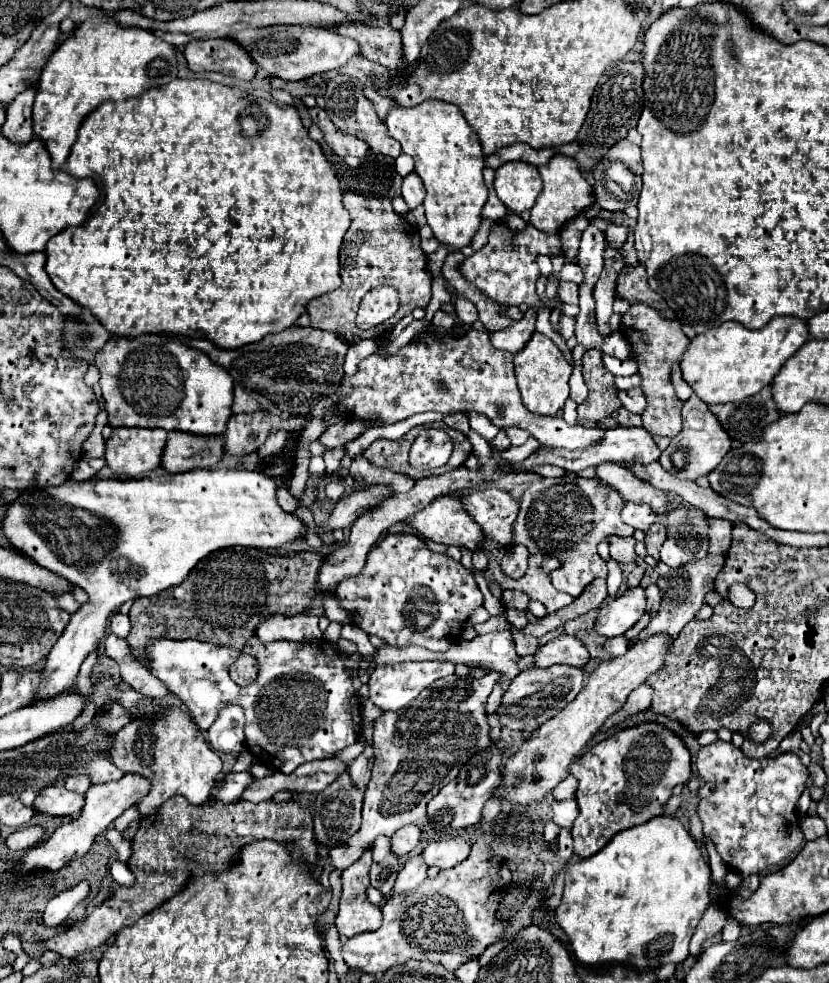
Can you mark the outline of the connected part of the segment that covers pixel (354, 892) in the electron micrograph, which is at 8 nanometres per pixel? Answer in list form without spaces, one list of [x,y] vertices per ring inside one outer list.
[[[365,851],[361,859],[347,867],[341,875],[343,895],[339,901],[335,925],[337,931],[345,937],[375,931],[381,927],[381,909],[373,905],[365,895],[365,889],[369,887],[369,867],[371,851]]]

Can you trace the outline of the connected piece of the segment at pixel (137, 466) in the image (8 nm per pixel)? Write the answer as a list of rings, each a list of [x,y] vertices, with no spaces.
[[[121,427],[121,429],[115,429],[111,439],[107,441],[105,461],[113,473],[127,473],[131,477],[145,477],[145,475],[151,475],[155,469],[161,467],[165,443],[167,443],[167,431],[165,429]]]

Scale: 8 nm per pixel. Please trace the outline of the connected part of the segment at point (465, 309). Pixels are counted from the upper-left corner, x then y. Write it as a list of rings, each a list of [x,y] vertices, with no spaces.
[[[457,299],[455,301],[455,311],[457,311],[457,317],[459,317],[461,323],[475,323],[479,319],[475,305],[469,303],[467,299]]]

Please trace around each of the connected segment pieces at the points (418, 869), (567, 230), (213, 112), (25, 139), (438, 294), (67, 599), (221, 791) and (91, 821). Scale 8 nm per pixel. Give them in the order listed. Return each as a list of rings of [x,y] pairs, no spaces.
[[[419,855],[407,859],[405,867],[399,871],[397,875],[397,881],[395,881],[395,887],[393,891],[387,895],[387,899],[391,895],[397,895],[397,893],[409,893],[409,891],[415,891],[427,877],[427,865],[421,861]]]
[[[577,215],[561,229],[561,239],[565,239],[565,259],[575,263],[577,261],[577,247],[581,243],[581,231],[587,227],[587,217]]]
[[[175,77],[173,81],[169,81],[167,85],[163,87],[153,87],[149,91],[145,91],[143,95],[139,97],[131,97],[131,99],[125,99],[125,101],[105,101],[101,103],[95,111],[91,111],[79,131],[77,131],[77,141],[71,149],[71,155],[65,163],[65,169],[75,175],[75,177],[91,177],[97,185],[99,185],[99,205],[93,207],[93,211],[89,213],[89,219],[81,225],[81,229],[77,227],[67,227],[65,231],[61,231],[61,235],[55,235],[53,239],[49,239],[49,247],[45,247],[45,255],[47,255],[47,273],[53,281],[53,285],[67,297],[71,297],[77,305],[83,305],[83,307],[89,307],[91,313],[105,325],[107,331],[111,331],[113,335],[121,335],[121,337],[133,337],[133,335],[143,335],[143,333],[181,333],[181,335],[187,335],[187,337],[207,337],[211,339],[215,345],[223,347],[223,349],[237,349],[241,345],[247,345],[247,343],[255,343],[255,341],[261,341],[267,333],[277,333],[277,331],[283,331],[291,325],[295,325],[297,317],[301,313],[305,313],[305,305],[307,301],[311,301],[313,297],[319,297],[319,295],[325,295],[329,291],[335,291],[339,285],[341,285],[341,277],[339,277],[339,251],[341,251],[341,245],[343,245],[343,237],[349,229],[349,213],[345,211],[341,199],[343,199],[343,191],[339,187],[339,179],[335,177],[331,165],[327,163],[325,155],[323,155],[323,149],[317,141],[313,141],[307,133],[307,129],[303,127],[303,121],[299,117],[299,111],[293,107],[293,105],[287,105],[287,107],[279,107],[273,99],[259,99],[259,97],[253,97],[253,95],[247,95],[245,89],[239,89],[239,87],[225,87],[225,85],[219,85],[219,83],[213,83],[209,79],[179,79]]]
[[[35,87],[19,93],[7,107],[7,121],[3,125],[3,133],[13,143],[29,143],[33,139],[33,101]]]
[[[433,277],[433,299],[431,299],[431,303],[429,303],[429,307],[425,309],[425,319],[427,321],[431,321],[431,317],[433,317],[433,313],[443,305],[443,303],[449,303],[451,301],[451,295],[445,291],[445,281],[443,281],[443,277]]]
[[[61,593],[61,595],[55,595],[55,597],[57,597],[57,603],[59,603],[59,607],[61,607],[61,609],[65,609],[67,613],[73,613],[73,611],[77,611],[79,603],[73,599],[73,595],[71,595],[71,593]]]
[[[227,773],[225,779],[215,787],[217,793],[215,797],[211,797],[213,801],[221,801],[221,803],[233,803],[239,799],[239,795],[243,793],[243,789],[253,781],[251,773]]]
[[[125,773],[119,781],[109,781],[109,783],[101,783],[101,785],[91,785],[87,795],[85,795],[85,807],[81,809],[79,819],[73,819],[67,825],[61,825],[49,839],[41,841],[39,845],[35,845],[33,849],[29,849],[23,857],[21,857],[21,873],[27,871],[39,871],[39,869],[47,869],[47,871],[59,871],[65,863],[83,857],[97,835],[101,835],[125,809],[133,807],[137,801],[141,801],[147,793],[149,793],[149,779],[145,779],[143,775],[137,773]]]

